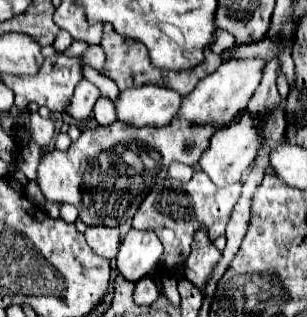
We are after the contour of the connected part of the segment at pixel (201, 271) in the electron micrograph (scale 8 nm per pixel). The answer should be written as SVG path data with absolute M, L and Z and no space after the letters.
M199 230L195 234L193 252L185 264L185 278L191 280L203 292L203 288L207 286L207 278L211 276L211 272L215 270L215 264L219 262L219 256L221 256L221 250L217 250L207 240L207 234Z

